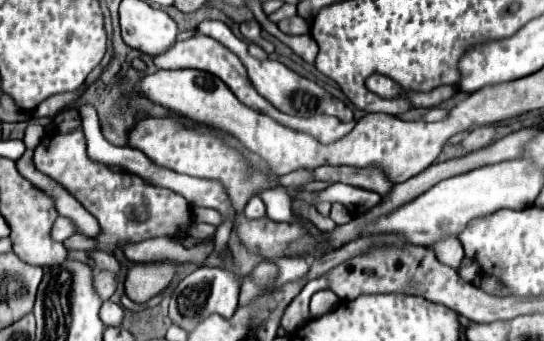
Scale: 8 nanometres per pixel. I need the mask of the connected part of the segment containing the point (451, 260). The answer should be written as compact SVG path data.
M444 239L444 241L440 241L438 245L434 245L434 253L436 253L440 263L444 263L444 265L456 269L456 271L458 271L460 261L464 259L464 249L462 249L458 239Z

